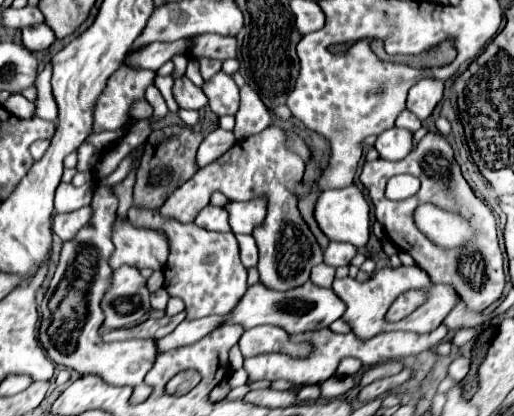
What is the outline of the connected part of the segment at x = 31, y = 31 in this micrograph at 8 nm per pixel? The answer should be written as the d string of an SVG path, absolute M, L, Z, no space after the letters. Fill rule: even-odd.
M47 22L41 24L33 24L29 28L23 30L23 44L27 50L31 52L39 52L39 50L47 50L51 48L51 44L57 40L55 32L47 26Z

